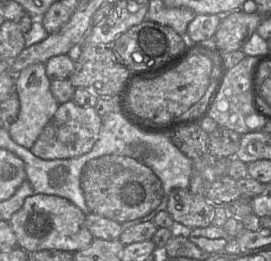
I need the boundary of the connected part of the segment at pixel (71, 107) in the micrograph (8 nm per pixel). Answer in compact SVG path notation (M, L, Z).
M72 100L61 103L30 150L43 160L69 159L81 156L93 148L98 139L101 125L102 118L94 107L79 106Z

